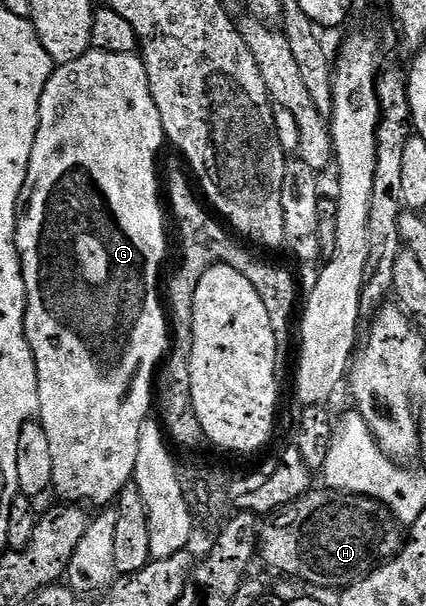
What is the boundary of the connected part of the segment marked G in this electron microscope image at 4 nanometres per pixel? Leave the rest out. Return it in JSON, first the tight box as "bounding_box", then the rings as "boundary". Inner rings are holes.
{"bounding_box":[17,48,171,508],"boundary":[[[91,48],[79,56],[79,60],[57,66],[47,80],[47,88],[43,88],[43,96],[39,100],[39,128],[35,132],[35,144],[31,147],[31,164],[27,168],[27,180],[23,184],[21,205],[17,211],[17,251],[21,257],[25,285],[25,335],[35,356],[39,380],[39,421],[51,443],[51,490],[65,504],[105,508],[116,499],[124,486],[133,482],[135,456],[139,456],[139,432],[150,417],[155,402],[155,375],[171,346],[171,326],[167,321],[163,294],[157,291],[161,265],[169,250],[169,242],[165,239],[167,214],[163,209],[162,195],[161,198],[157,195],[157,153],[166,142],[163,120],[159,120],[159,108],[155,108],[155,100],[151,96],[145,61],[137,54],[103,52]]]}

